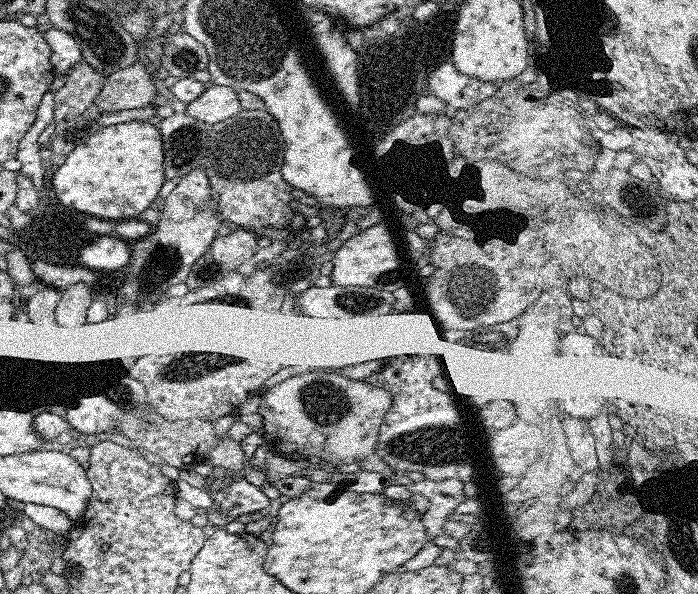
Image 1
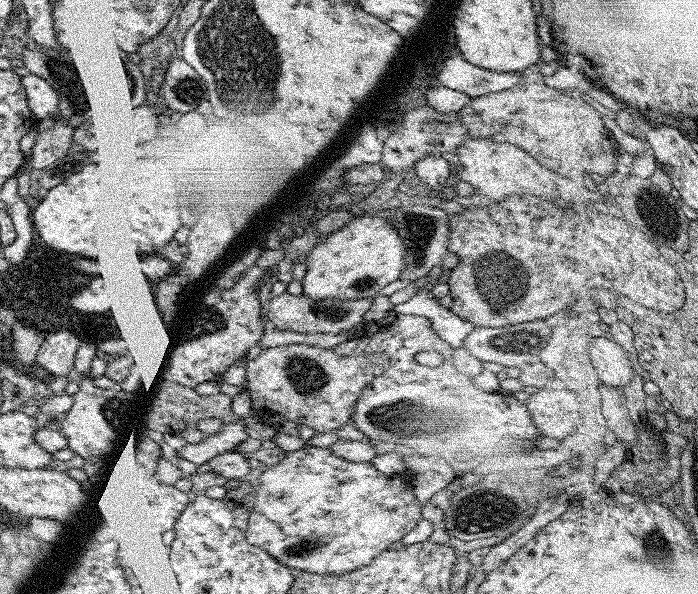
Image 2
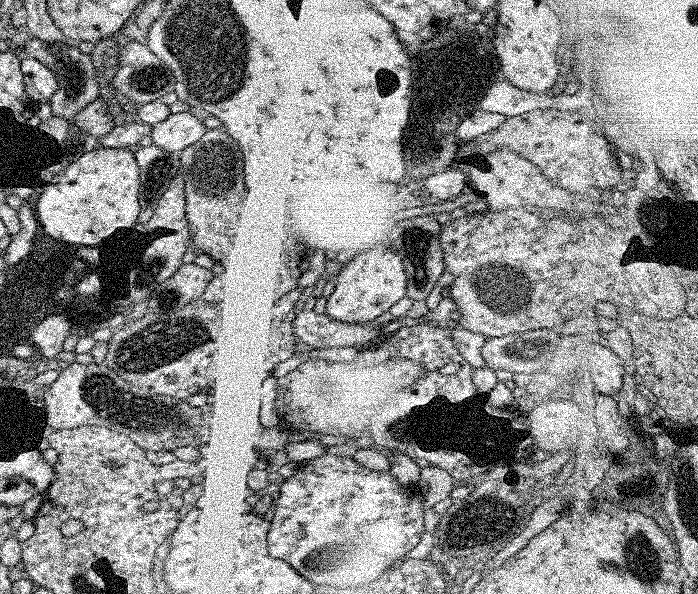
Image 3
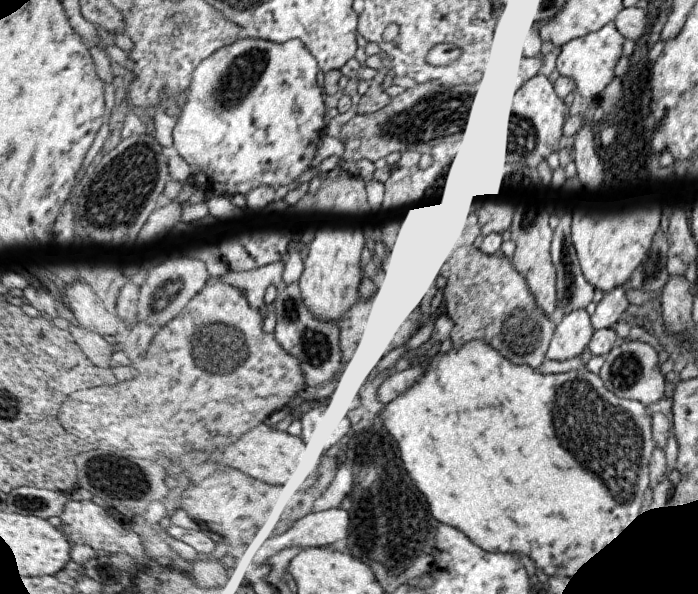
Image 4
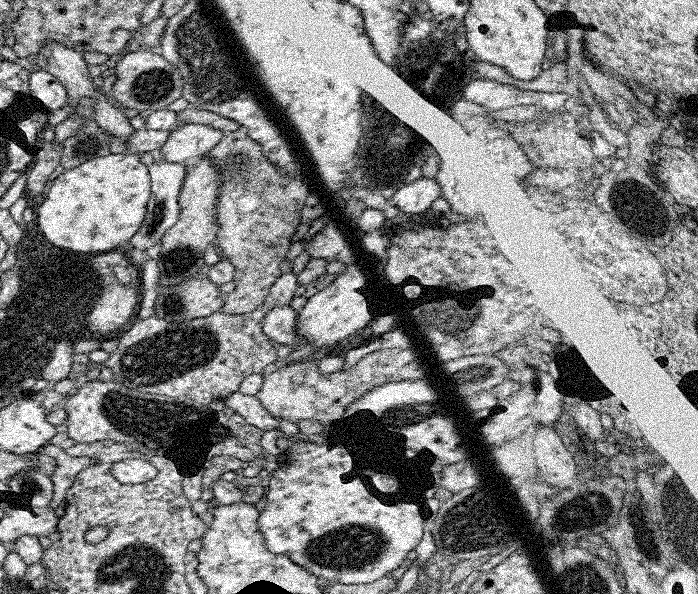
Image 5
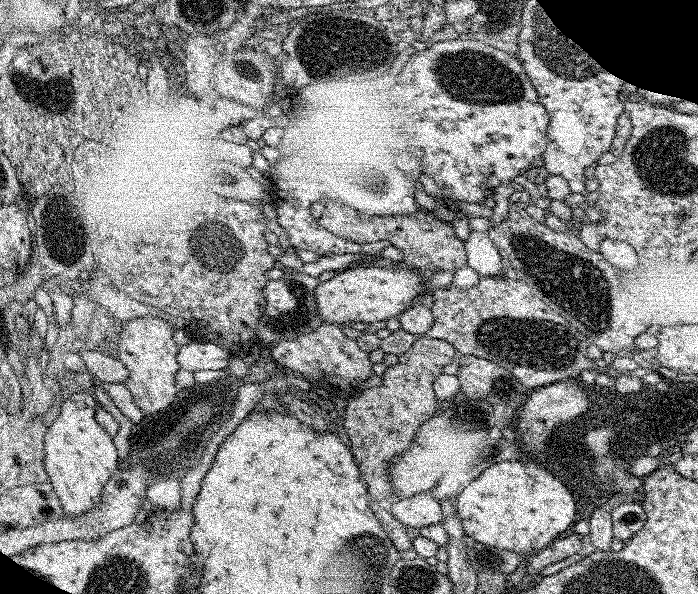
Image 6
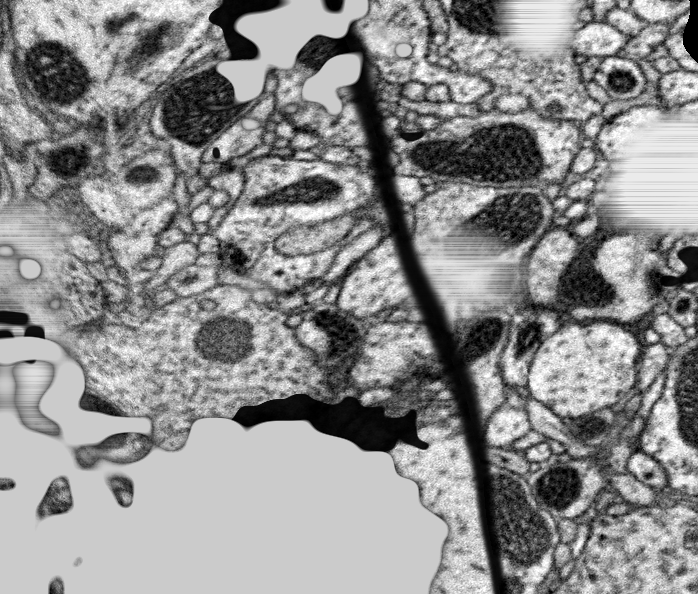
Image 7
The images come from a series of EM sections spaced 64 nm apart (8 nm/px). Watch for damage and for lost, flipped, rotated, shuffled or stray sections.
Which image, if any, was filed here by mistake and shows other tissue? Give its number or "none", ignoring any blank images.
none

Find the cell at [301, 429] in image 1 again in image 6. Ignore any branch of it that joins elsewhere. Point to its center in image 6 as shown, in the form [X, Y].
[428, 242]

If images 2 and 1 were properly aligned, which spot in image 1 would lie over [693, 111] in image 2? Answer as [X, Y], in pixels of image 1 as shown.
[668, 106]

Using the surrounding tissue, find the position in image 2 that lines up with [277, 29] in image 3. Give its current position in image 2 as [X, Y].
[304, 42]

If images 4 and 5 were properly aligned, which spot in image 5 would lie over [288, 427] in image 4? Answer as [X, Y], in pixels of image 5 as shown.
[437, 211]

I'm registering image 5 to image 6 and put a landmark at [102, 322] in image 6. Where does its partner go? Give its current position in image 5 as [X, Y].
[552, 149]

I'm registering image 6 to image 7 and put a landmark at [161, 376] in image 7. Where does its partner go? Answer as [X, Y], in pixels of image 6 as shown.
[143, 240]

